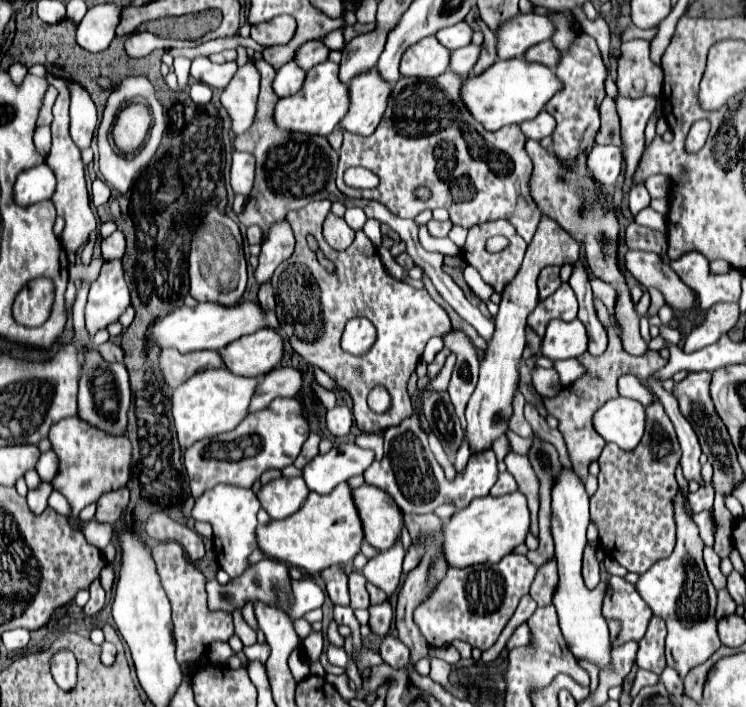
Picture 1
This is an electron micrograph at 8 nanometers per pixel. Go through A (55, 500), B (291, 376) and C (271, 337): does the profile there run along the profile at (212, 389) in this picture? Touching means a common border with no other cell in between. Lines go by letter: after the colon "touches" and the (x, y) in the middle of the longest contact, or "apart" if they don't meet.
A: apart
B: touches (253, 395)
C: touches (240, 375)

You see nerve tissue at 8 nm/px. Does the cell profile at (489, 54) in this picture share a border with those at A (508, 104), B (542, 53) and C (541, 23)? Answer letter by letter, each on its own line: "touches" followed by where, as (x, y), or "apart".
A: touches (485, 69)
B: apart
C: touches (496, 47)

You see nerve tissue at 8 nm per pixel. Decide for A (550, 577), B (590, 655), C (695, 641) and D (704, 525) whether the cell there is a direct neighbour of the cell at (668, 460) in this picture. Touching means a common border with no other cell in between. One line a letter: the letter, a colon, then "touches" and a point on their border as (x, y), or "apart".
A: apart
B: touches (589, 508)
C: touches (675, 535)
D: apart

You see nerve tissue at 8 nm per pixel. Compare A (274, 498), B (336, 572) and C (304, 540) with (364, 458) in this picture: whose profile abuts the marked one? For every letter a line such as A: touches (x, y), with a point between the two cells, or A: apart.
A: touches (306, 483)
B: apart
C: touches (331, 491)

